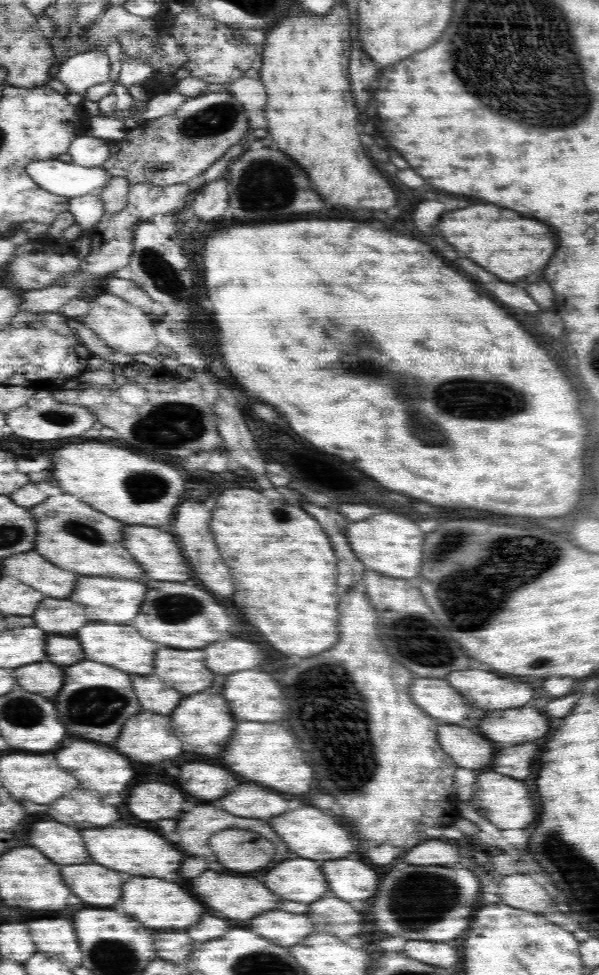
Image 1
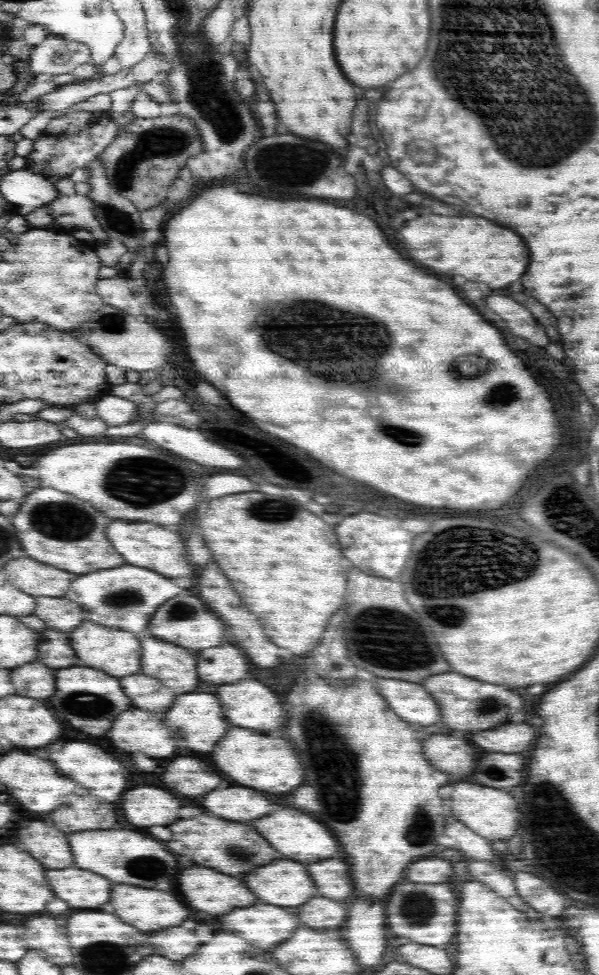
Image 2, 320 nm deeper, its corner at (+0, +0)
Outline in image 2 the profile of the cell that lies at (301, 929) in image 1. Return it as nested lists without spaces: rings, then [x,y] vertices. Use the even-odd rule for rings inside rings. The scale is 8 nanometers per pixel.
[[[256,904],[248,908],[236,908],[218,918],[218,930],[240,932],[240,936],[258,948],[270,948],[292,936],[292,930],[300,926],[298,918],[286,908]]]

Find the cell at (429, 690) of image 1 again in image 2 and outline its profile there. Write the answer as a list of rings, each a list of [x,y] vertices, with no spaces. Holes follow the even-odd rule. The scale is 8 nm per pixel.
[[[378,680],[378,694],[386,701],[388,708],[412,724],[430,726],[440,722],[440,707],[432,696],[418,684],[406,680]]]

